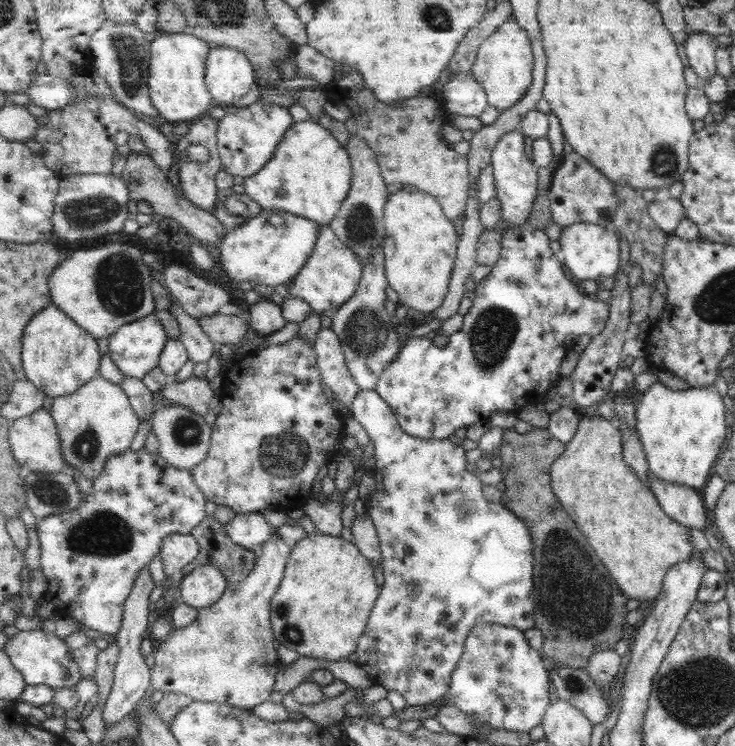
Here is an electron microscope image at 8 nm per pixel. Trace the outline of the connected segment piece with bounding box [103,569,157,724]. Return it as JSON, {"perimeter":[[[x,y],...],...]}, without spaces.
{"perimeter":[[[144,569],[136,581],[135,589],[127,600],[125,610],[124,625],[116,638],[121,646],[121,655],[116,667],[117,675],[113,691],[108,699],[103,713],[106,724],[116,724],[122,722],[141,702],[152,684],[153,668],[148,666],[146,657],[142,654],[142,640],[150,634],[150,614],[152,614],[152,592],[156,588],[156,580],[149,569]]]}

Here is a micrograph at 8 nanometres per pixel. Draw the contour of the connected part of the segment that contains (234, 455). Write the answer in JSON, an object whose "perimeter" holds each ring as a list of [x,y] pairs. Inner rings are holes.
{"perimeter":[[[298,334],[288,343],[245,354],[230,365],[220,394],[224,408],[214,425],[211,452],[203,464],[192,470],[207,499],[217,505],[231,506],[237,513],[307,507],[322,466],[336,460],[334,456],[340,456],[336,448],[338,440],[343,442],[347,437],[344,417],[330,404],[324,392],[316,343]]]}

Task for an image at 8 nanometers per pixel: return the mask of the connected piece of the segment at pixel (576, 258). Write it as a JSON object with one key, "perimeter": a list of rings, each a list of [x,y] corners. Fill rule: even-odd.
{"perimeter":[[[578,222],[563,227],[559,243],[564,264],[578,282],[595,280],[597,282],[615,276],[620,264],[620,238],[615,235],[610,226],[600,226],[589,222]]]}

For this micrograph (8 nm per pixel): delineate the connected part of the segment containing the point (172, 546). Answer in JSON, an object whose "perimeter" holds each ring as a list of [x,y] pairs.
{"perimeter":[[[171,534],[160,554],[167,576],[183,578],[184,569],[200,556],[200,551],[200,543],[193,534]]]}

